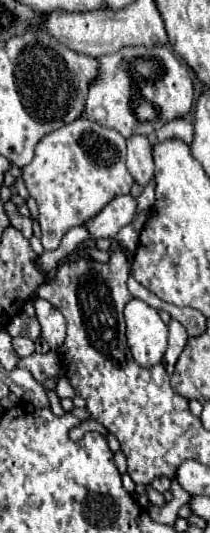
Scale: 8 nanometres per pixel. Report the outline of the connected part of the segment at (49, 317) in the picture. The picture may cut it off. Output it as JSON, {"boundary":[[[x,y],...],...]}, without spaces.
{"boundary":[[[35,299],[33,305],[41,325],[41,339],[45,339],[49,347],[57,351],[65,341],[65,317],[45,299]]]}

